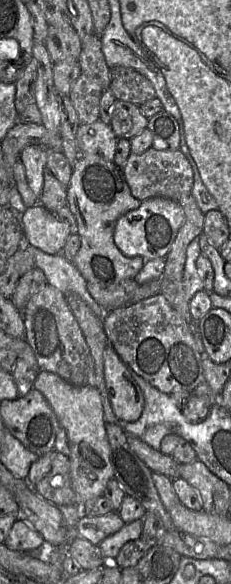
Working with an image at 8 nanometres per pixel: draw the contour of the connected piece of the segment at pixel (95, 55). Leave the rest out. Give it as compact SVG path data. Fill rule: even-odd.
M93 34L81 39L82 50L79 58L81 72L98 79L103 90L110 88L110 68L102 52L101 37Z

